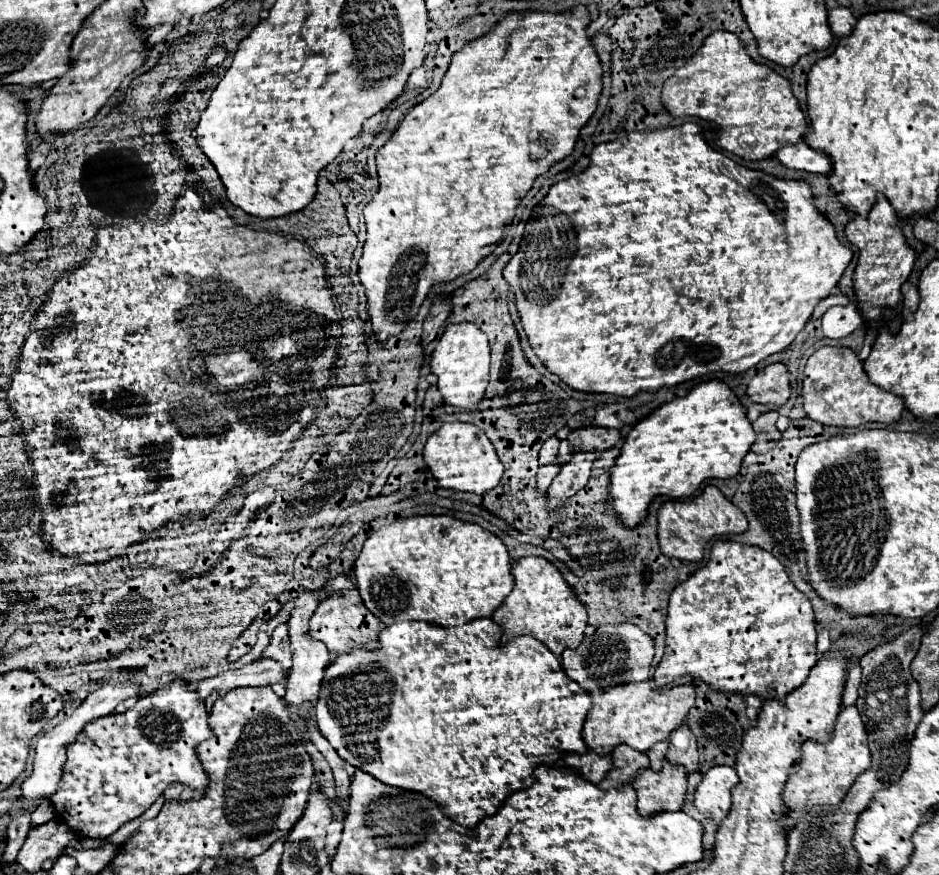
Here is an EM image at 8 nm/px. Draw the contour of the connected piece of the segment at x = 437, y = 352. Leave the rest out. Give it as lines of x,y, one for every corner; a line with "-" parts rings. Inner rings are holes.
474,323
448,325
432,353
430,369
438,377
438,389
446,403
462,409
474,409
482,401
490,381
490,345
486,333
482,333

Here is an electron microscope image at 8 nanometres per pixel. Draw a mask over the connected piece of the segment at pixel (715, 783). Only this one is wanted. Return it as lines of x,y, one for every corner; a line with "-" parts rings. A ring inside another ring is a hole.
716,765
712,767
696,789
696,807
702,815
716,823
722,823
732,807
732,789
738,785
738,775
734,767

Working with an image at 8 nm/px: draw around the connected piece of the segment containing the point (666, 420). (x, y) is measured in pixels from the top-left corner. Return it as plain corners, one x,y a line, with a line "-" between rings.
706,381
696,385
686,397
678,397
652,415
642,419
638,425
632,427
630,435
622,445
622,453
616,459
616,465
610,471
610,497
612,509
622,521
624,527
634,529
648,517
648,505
658,495
684,499
694,495
694,491
706,479
730,479
736,477
742,465
742,459
750,451
750,445
756,441
756,433
752,423
746,417
746,409
742,407
740,399
722,383
722,381

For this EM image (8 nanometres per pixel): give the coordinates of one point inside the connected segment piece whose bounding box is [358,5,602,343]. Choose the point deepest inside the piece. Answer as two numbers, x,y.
512,103

